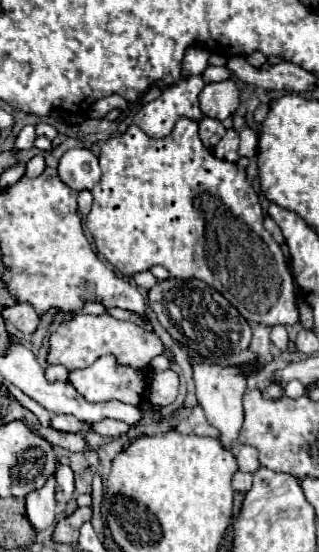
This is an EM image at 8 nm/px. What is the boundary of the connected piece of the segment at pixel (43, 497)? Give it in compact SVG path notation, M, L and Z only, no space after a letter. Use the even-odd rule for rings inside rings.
M50 477L40 491L32 491L30 495L26 495L26 515L36 531L44 531L50 525L54 525L54 515L56 515L54 487L56 481L54 477Z

